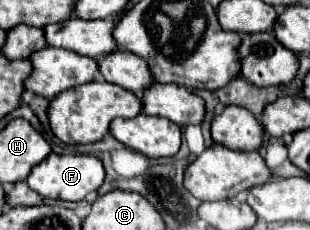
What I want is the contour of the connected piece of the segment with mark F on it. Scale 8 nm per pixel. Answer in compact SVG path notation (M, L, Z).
M50 153L40 165L32 169L28 175L28 185L34 189L38 195L48 197L48 199L60 199L60 201L82 201L90 193L96 193L100 185L104 183L104 165L98 157L94 155L56 155Z

